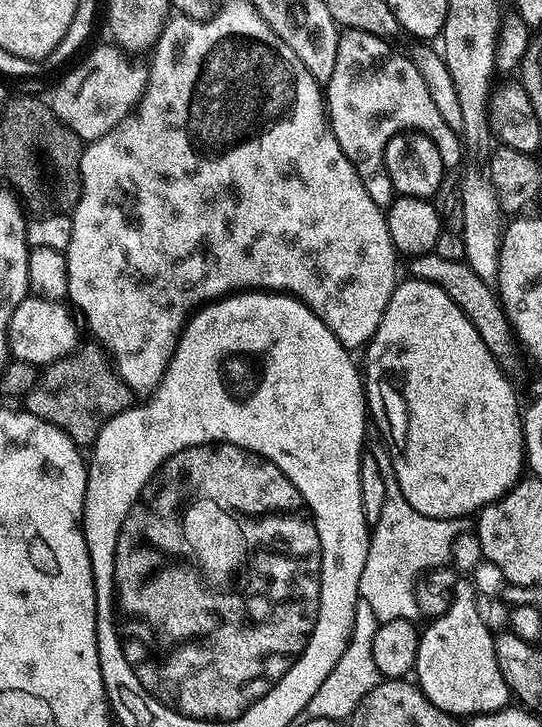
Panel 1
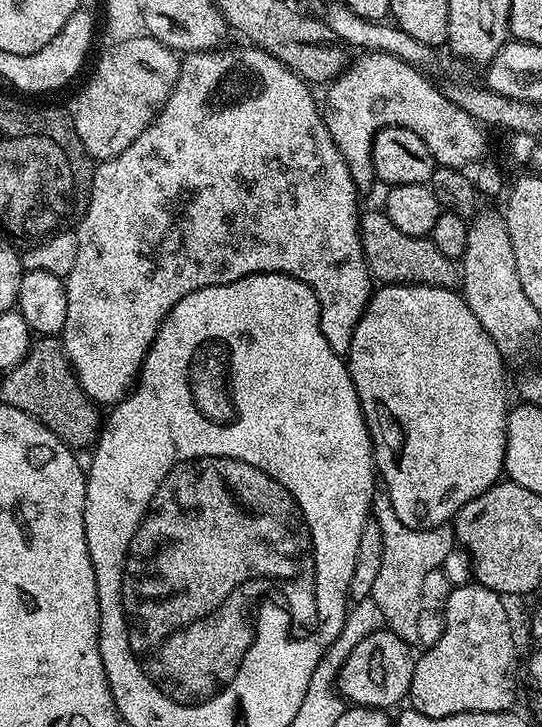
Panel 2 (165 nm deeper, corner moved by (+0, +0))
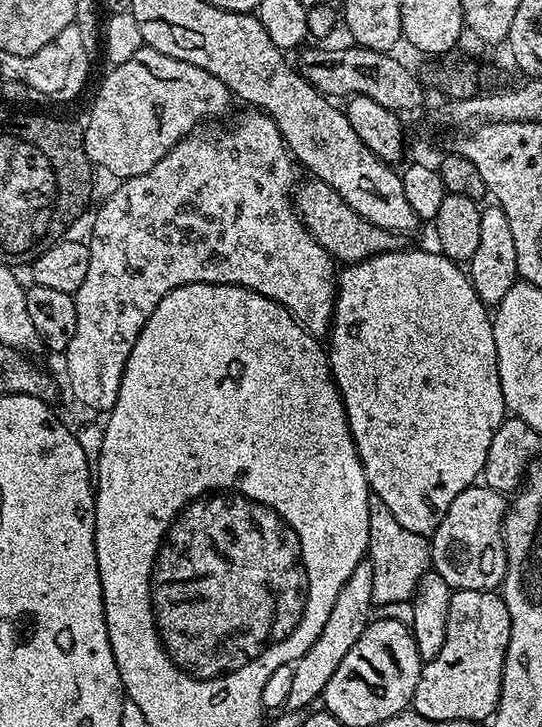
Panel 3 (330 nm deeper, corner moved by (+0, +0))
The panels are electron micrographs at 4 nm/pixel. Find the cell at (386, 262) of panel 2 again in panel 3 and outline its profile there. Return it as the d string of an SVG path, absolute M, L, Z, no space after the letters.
M308 178L303 184L304 181L294 192L296 212L308 227L310 235L337 261L345 265L356 264L371 256L398 252L405 247L406 240L401 233L384 230L382 226L374 226L374 222L366 222L366 218L362 218L358 210L351 208L338 194L338 190L326 186L326 182Z

